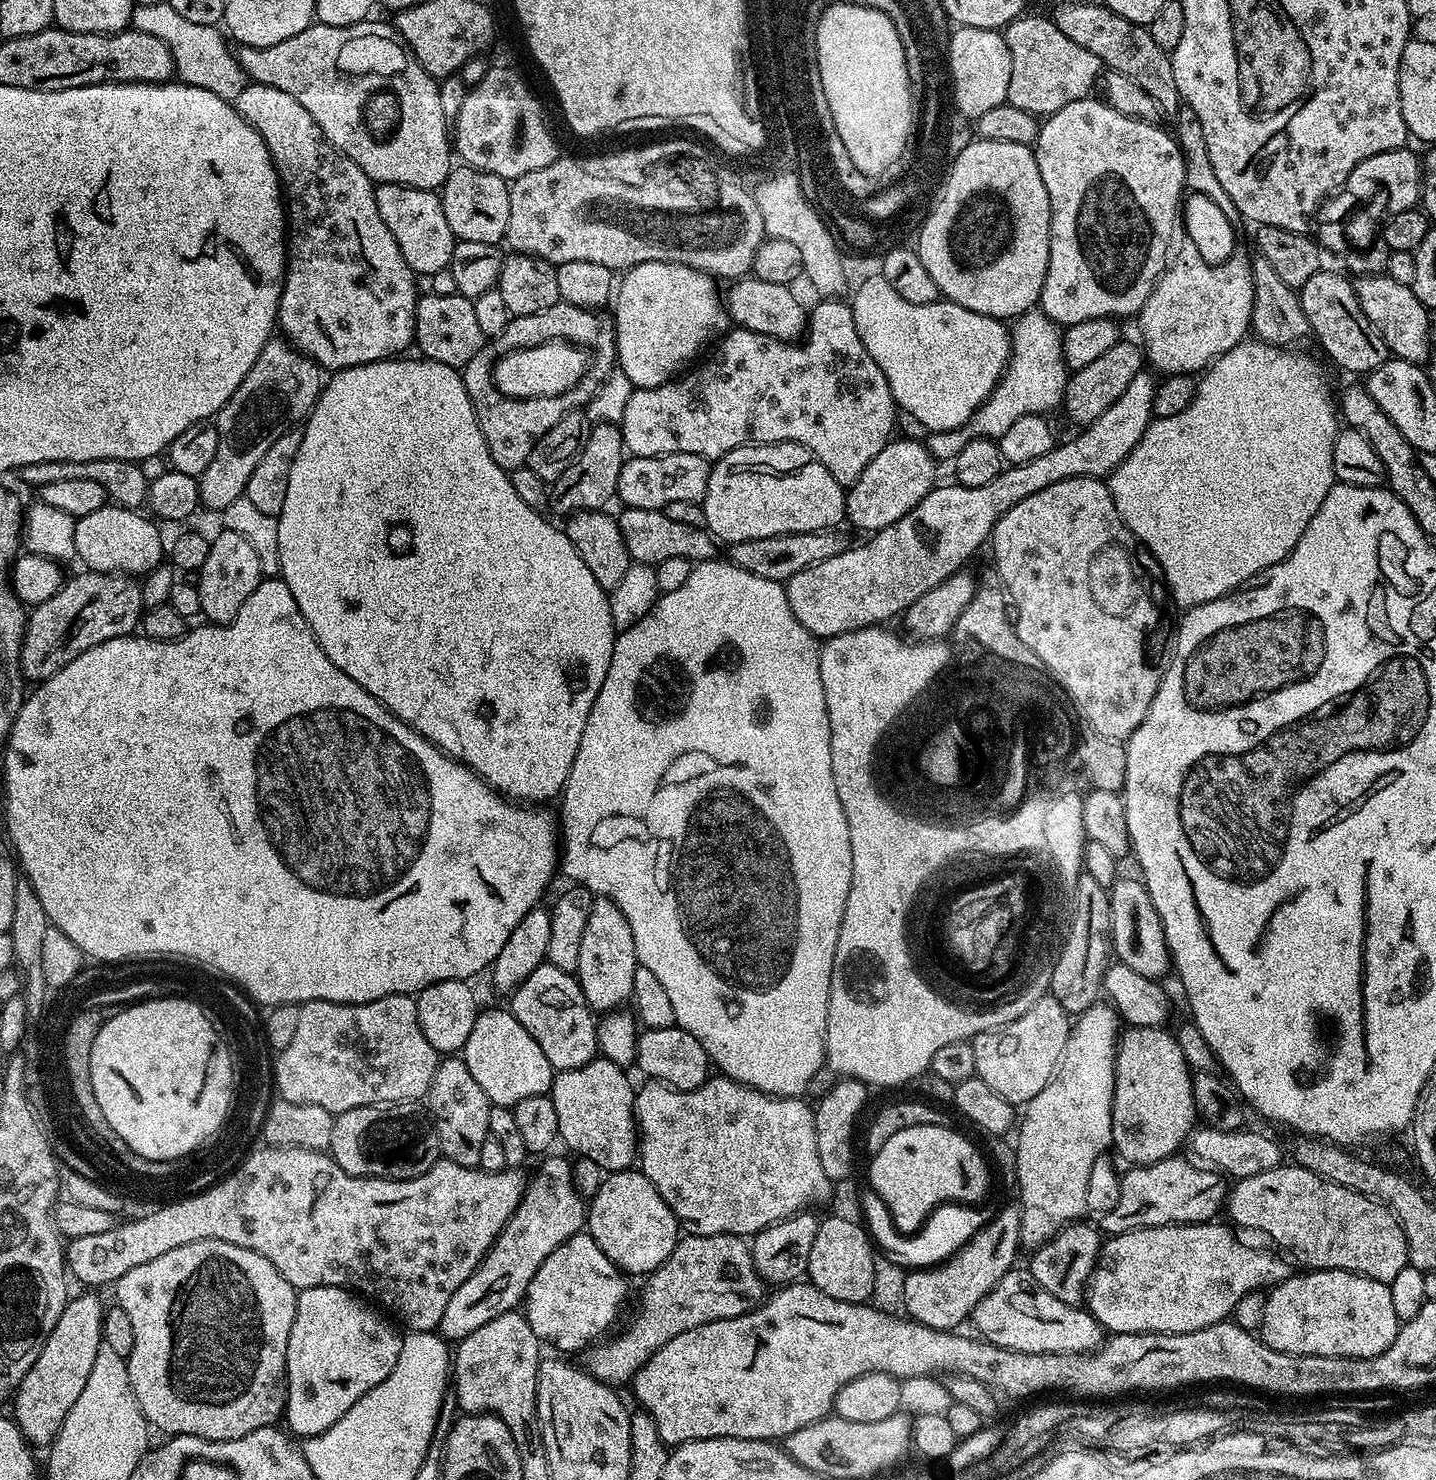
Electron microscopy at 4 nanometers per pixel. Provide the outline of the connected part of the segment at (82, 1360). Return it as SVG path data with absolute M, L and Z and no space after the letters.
M95 1291L85 1292L88 1292L85 1296L73 1295L69 1299L42 1354L38 1354L34 1366L14 1393L14 1419L21 1434L33 1446L48 1446L56 1439L58 1430L62 1430L62 1422L66 1422L66 1414L70 1414L70 1410L74 1410L74 1402L82 1398L86 1378L90 1378L94 1358L98 1358L98 1350L103 1345L106 1304L92 1293Z

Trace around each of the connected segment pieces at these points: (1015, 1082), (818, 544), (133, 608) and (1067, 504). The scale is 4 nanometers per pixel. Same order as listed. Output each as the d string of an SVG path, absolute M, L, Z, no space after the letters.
M1049 994L1038 998L1026 1014L972 1037L976 1075L990 1090L1002 1094L1006 1102L1014 1106L1029 1104L1034 1094L1050 1082L1050 1074L1054 1074L1054 1066L1058 1066L1058 1054L1062 1054L1062 1046L1066 1046L1069 1027L1070 1014L1055 997Z
M840 530L827 532L795 532L770 538L750 538L746 542L731 545L730 560L742 570L750 570L752 576L766 578L769 582L787 582L798 570L806 570L810 566L818 566L826 562L826 558L838 558L850 546L850 540Z
M81 571L81 576L65 579L64 585L54 594L54 598L46 598L46 602L35 605L27 613L24 625L24 641L20 651L20 669L25 681L39 682L49 680L62 666L74 662L78 654L86 654L94 646L102 642L110 642L110 638L122 638L133 635L137 631L145 611L140 597L141 585L131 576L110 572Z
M1095 476L1066 478L1062 482L1054 482L1054 486L1046 486L1046 490L1038 490L1038 494L1030 494L1030 498L1022 498L1018 506L1006 510L1006 514L1002 514L1002 518L998 518L998 522L992 527L991 548L992 556L996 559L996 572L1000 575L999 583L1006 589L1011 603L1015 605L1014 623L1018 638L1026 642L1026 646L1032 651L1037 661L1040 659L1048 667L1047 675L1059 685L1070 701L1075 715L1077 712L1092 727L1089 729L1095 735L1121 742L1127 741L1132 732L1138 730L1142 718L1146 718L1154 702L1154 694L1160 685L1158 672L1152 669L1152 664L1148 661L1148 635L1156 624L1156 604L1152 601L1152 592L1148 589L1147 582L1144 581L1144 568L1136 557L1138 541L1125 526L1118 506L1114 506L1114 498L1110 494L1107 483Z

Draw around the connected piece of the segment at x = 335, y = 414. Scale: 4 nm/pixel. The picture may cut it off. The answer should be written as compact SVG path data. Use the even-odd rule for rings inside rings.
M393 358L393 359L391 359L391 360L379 360L379 361L378 361L378 362L370 362L370 363L369 363L369 364L359 364L359 365L358 365L358 366L354 366L354 367L353 367L353 368L341 368L341 369L340 369L340 371L339 371L339 372L337 372L337 373L335 373L335 375L333 375L333 376L332 376L332 377L331 377L331 379L332 379L332 381L330 381L330 382L329 382L329 384L328 384L328 381L327 381L327 383L325 383L325 384L324 384L324 385L323 385L323 387L321 387L321 390L320 390L320 397L318 397L318 398L317 398L317 399L316 399L316 405L315 405L315 406L313 406L313 408L312 408L312 410L311 410L311 412L309 412L309 413L308 413L308 415L307 415L307 417L306 417L306 423L305 423L305 424L304 424L304 425L303 425L303 428L302 428L302 446L298 446L298 454L294 454L294 466L290 466L290 478L289 478L289 479L288 479L288 481L287 481L287 482L286 482L286 502L282 502L282 510L281 510L281 511L280 511L280 514L279 514L279 517L278 517L278 558L279 558L279 559L280 559L280 575L279 575L279 579L281 579L281 580L284 580L284 581L285 581L285 582L286 582L286 586L290 586L290 594L294 594L294 602L298 602L298 610L299 610L299 611L300 611L300 613L301 613L301 614L302 614L302 618L306 618L306 622L307 622L307 623L308 623L308 625L309 625L309 626L310 626L310 630L311 630L311 631L312 631L312 633L313 633L313 634L314 634L314 638L315 638L315 639L316 639L316 641L317 641L317 642L318 642L318 646L319 646L319 647L320 647L320 649L321 649L321 650L323 650L323 651L324 651L324 653L325 653L325 654L326 654L326 658L330 658L330 662L334 662L334 666L338 666L338 670L342 670L342 674L346 674L346 675L347 675L347 676L349 676L349 677L350 677L350 678L354 678L354 682L358 682L358 686L362 686L362 690L366 690L366 691L367 691L367 692L369 692L369 693L370 693L370 694L371 694L371 696L373 696L373 697L374 697L374 699L375 699L375 700L376 700L376 701L378 701L378 702L379 702L379 704L381 704L381 706L382 706L382 707L384 707L384 709L386 709L386 710L387 710L387 711L388 711L388 712L390 712L390 713L392 713L392 715L394 715L394 716L397 716L397 718L398 718L398 719L399 719L399 720L400 720L400 721L402 721L402 722L403 722L403 724L408 724L408 725L409 725L409 726L410 726L410 727L412 727L412 728L413 728L413 729L414 729L414 730L415 730L415 732L417 732L417 734L419 734L419 736L424 736L424 737L425 737L425 738L426 738L426 739L427 739L427 740L429 740L429 742L431 742L431 743L432 743L432 745L434 745L434 747L436 747L436 748L441 748L441 749L442 749L442 750L443 750L443 752L445 752L445 754L446 754L446 755L448 755L448 756L453 756L453 758L454 758L454 759L455 759L455 760L456 760L456 761L457 761L457 762L458 762L458 763L459 763L459 764L465 764L465 766L467 766L467 768L468 768L468 769L469 769L469 770L471 770L471 772L476 772L476 773L478 773L478 774L479 774L479 776L481 776L481 778L483 778L483 780L485 780L485 781L486 781L486 782L487 782L487 784L488 784L488 785L489 785L489 786L491 786L491 787L492 787L492 788L493 788L493 789L494 789L494 790L495 790L495 792L498 792L498 793L500 793L500 795L501 795L501 796L506 796L506 797L508 797L508 799L509 799L509 800L511 800L511 801L513 801L513 802L523 802L523 803L524 803L524 804L525 804L525 805L528 805L528 806L540 806L540 805L543 805L543 804L544 804L544 803L545 803L545 802L548 802L548 801L544 801L544 800L552 800L552 799L554 799L554 800L553 800L553 801L555 801L555 800L556 800L556 799L557 799L557 797L559 797L559 796L560 796L560 795L561 795L561 793L563 793L563 790L564 790L564 783L565 783L565 782L567 782L567 780L568 780L568 775L569 775L569 774L570 774L570 766L574 766L574 754L578 754L578 746L579 746L579 745L580 745L580 744L583 744L583 742L584 742L584 731L585 731L585 730L586 730L586 722L587 722L587 721L588 721L588 720L591 720L591 718L592 718L592 707L593 707L593 706L594 706L594 698L598 698L598 697L599 697L599 696L600 696L600 691L601 691L601 690L602 690L602 682L606 682L606 681L607 681L607 680L608 680L608 671L609 671L609 670L610 670L610 658L611 658L611 657L612 657L612 656L615 656L615 654L616 654L616 640L617 640L617 637L618 637L618 629L617 629L617 627L616 627L616 625L615 625L615 624L613 624L613 623L612 623L612 611L611 611L611 610L610 610L610 606L609 606L609 605L608 605L608 597L609 597L609 593L608 593L608 592L607 592L607 591L606 591L606 590L605 590L605 588L603 588L603 587L602 587L602 586L598 586L598 582L594 582L594 574L590 574L590 566L586 566L586 562L582 562L582 558L581 558L581 557L580 557L580 555L579 555L579 554L578 554L578 550L577 550L577 549L576 549L576 547L575 547L575 546L573 546L573 545L572 545L572 543L571 543L571 542L570 542L570 538L569 538L569 537L568 537L568 534L567 534L567 531L564 531L564 530L561 530L561 529L560 529L560 532L559 532L559 530L558 530L558 529L556 529L556 528L555 528L555 526L554 526L554 525L552 525L552 524L551 524L551 522L550 522L550 521L548 521L548 520L543 520L543 519L544 519L544 518L545 518L545 517L544 517L544 516L543 516L543 515L541 515L541 513L539 513L539 512L535 512L535 511L534 511L534 510L530 510L530 506L526 506L526 502L522 502L522 498L518 498L518 493L516 493L516 491L514 491L514 486L513 486L513 485L512 485L512 478L511 478L511 475L509 475L509 473L508 473L508 472L507 472L507 471L506 471L506 470L505 470L505 468L503 468L503 467L502 467L502 466L498 466L498 462L494 462L494 458L493 458L493 457L492 457L492 455L491 455L491 454L490 454L490 446L486 446L486 438L482 438L482 430L481 430L481 429L480 429L480 427L479 427L479 426L478 426L478 418L477 418L477 417L476 417L476 415L475 415L475 414L474 414L474 408L473 408L473 406L472 406L472 400L471 400L471 398L469 398L469 396L468 396L468 391L467 391L467 390L466 390L466 386L465 386L465 385L464 385L464 378L463 378L463 375L461 375L461 373L460 373L460 372L459 372L459 371L457 371L457 369L454 369L454 368L451 368L451 367L450 367L450 366L446 366L446 365L445 365L445 364L443 364L443 363L442 363L442 362L434 362L434 361L433 361L433 360L425 360L425 359L423 359L423 358L415 358L415 359L416 359L416 360L404 360L404 359L408 359L408 358Z

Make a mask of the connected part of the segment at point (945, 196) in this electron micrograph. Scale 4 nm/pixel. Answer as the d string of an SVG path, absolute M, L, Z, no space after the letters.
M979 138L965 143L961 153L958 154L956 172L950 174L948 179L948 189L942 190L940 205L934 206L932 220L926 221L924 235L915 241L914 247L920 255L922 266L926 266L926 271L930 273L930 278L938 286L941 297L945 300L952 300L958 306L966 306L966 310L974 310L977 317L989 316L995 320L1005 322L1013 318L1019 318L1026 312L1031 312L1040 303L1042 286L1046 282L1046 272L1050 266L1050 222L1052 221L1052 211L1050 210L1050 194L1046 194L1046 186L1042 183L1042 174L1038 174L1038 162L1036 153L1027 144L1018 142L990 142Z

